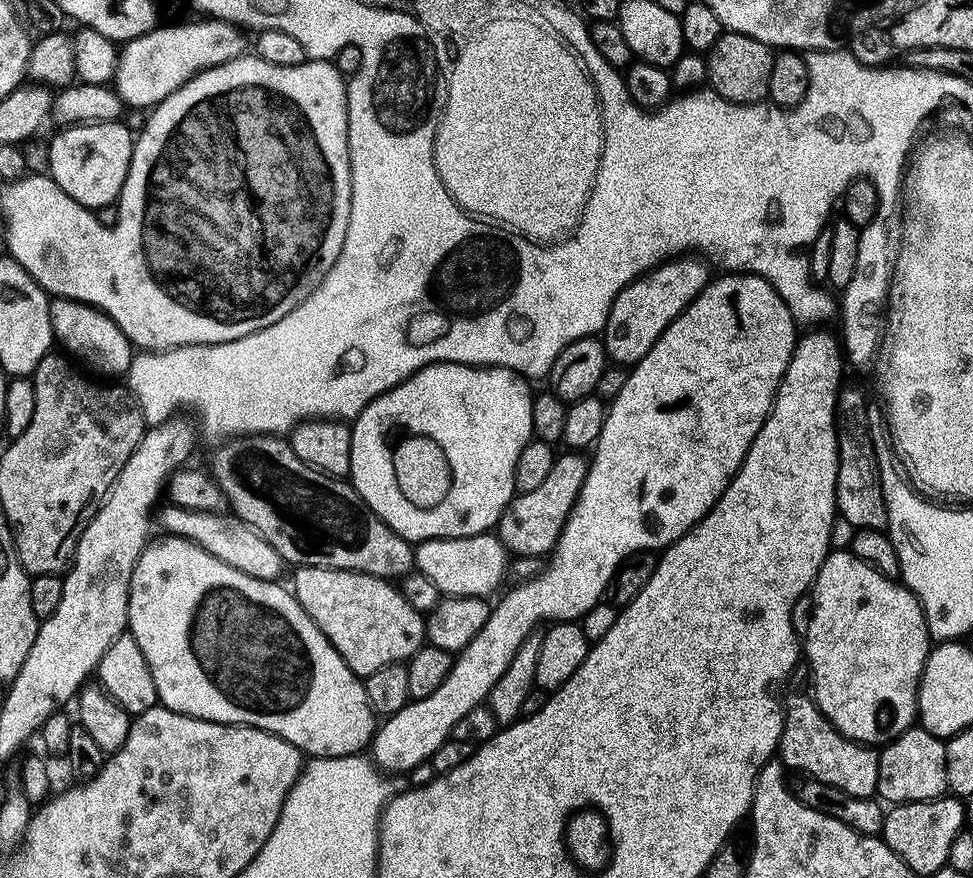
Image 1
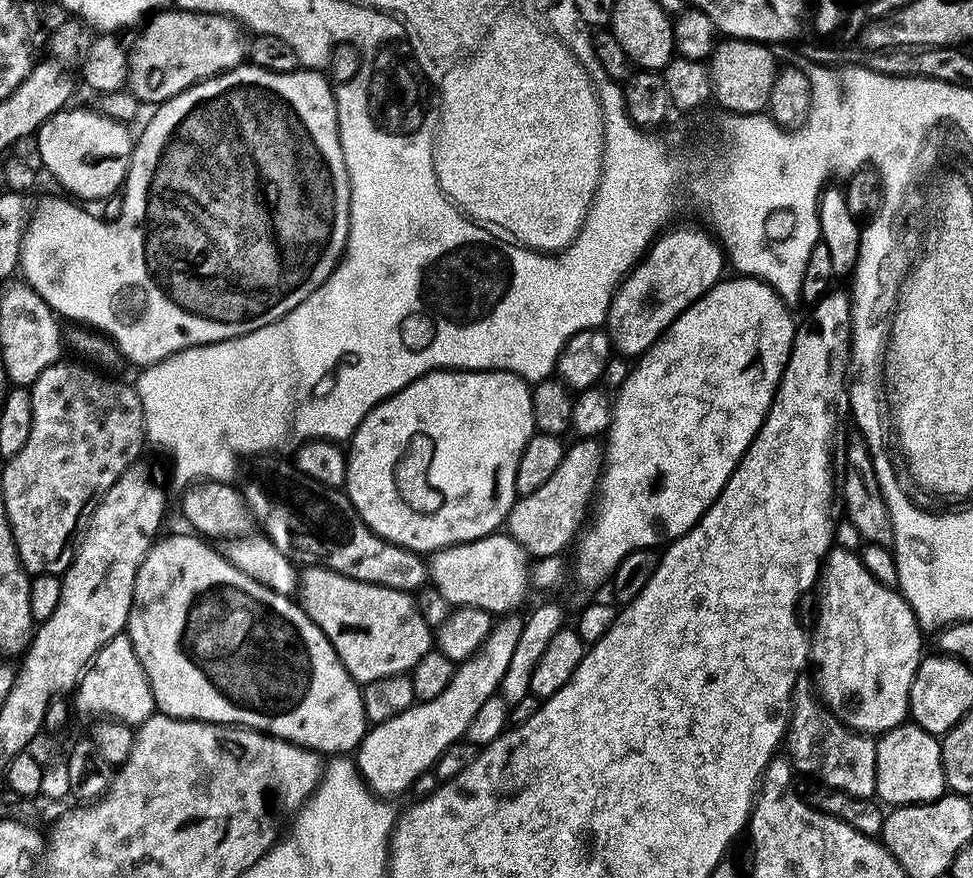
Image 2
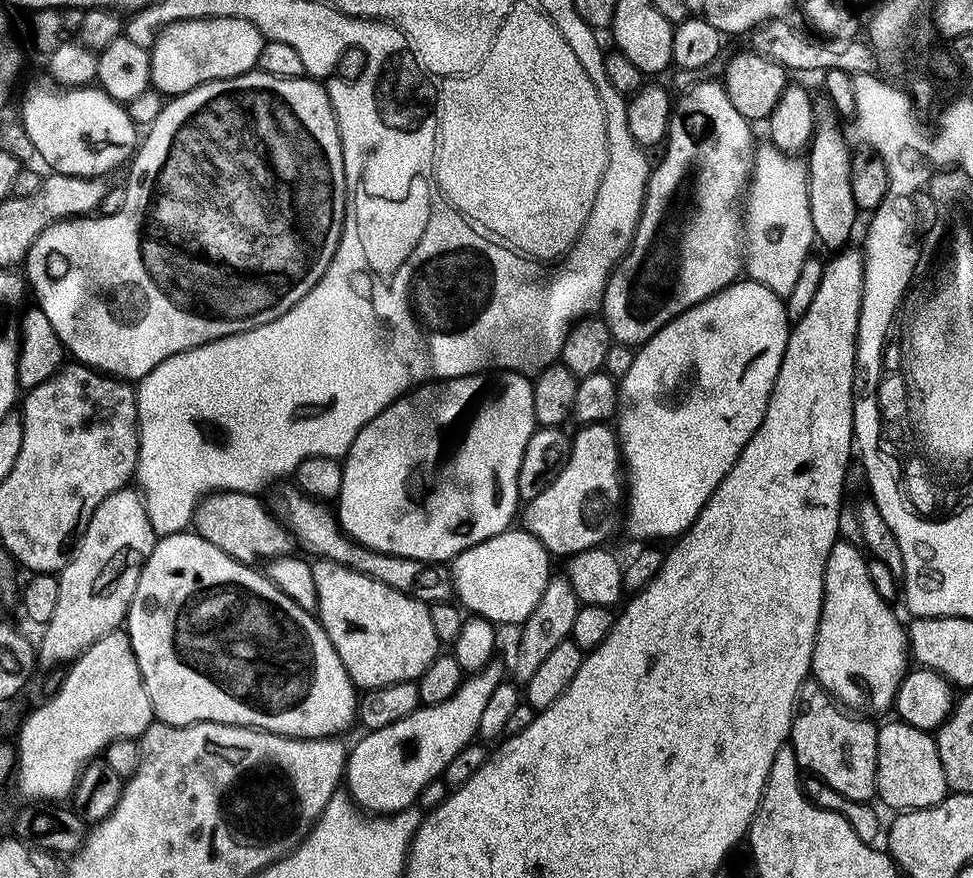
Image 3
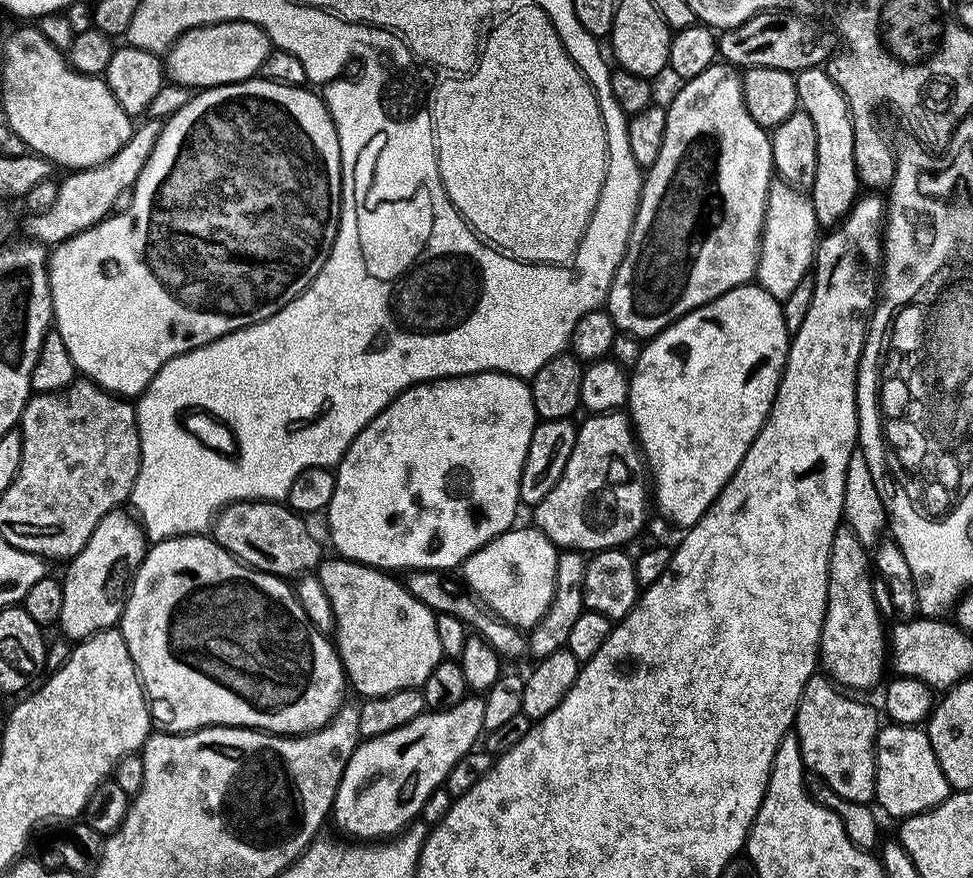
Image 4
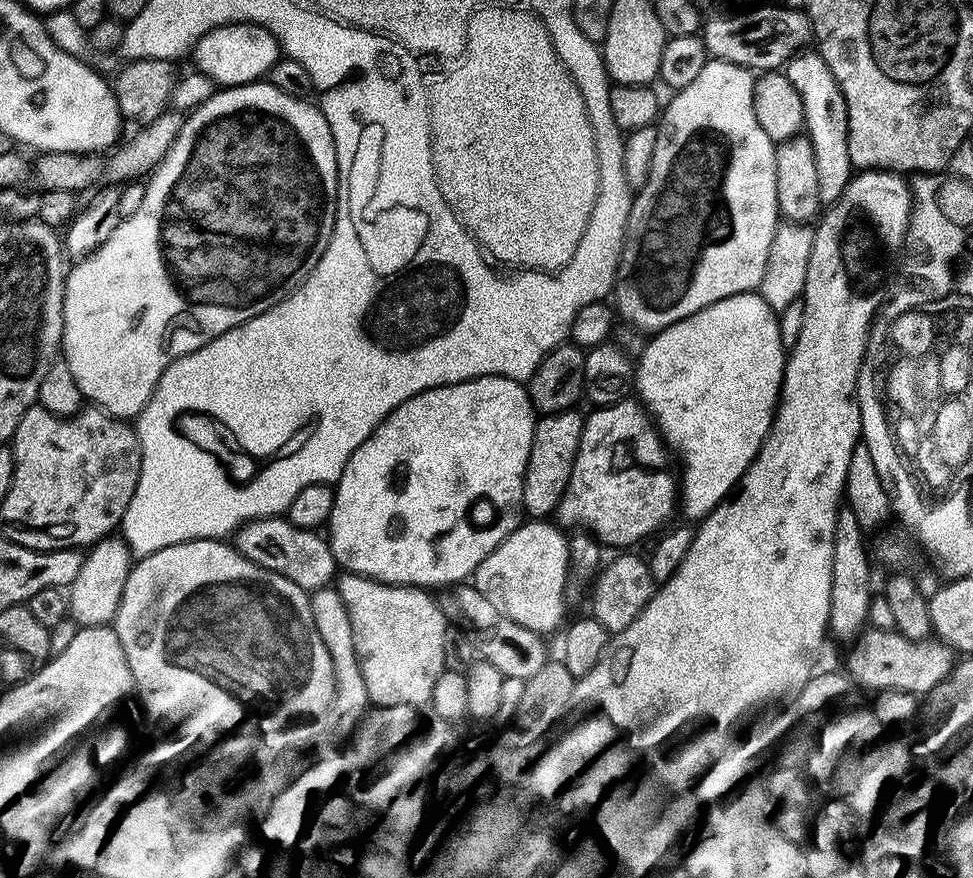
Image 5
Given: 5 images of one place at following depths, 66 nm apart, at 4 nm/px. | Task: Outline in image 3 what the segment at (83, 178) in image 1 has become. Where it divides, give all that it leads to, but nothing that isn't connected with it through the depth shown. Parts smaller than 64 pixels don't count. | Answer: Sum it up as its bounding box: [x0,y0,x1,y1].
[18,86,138,178]

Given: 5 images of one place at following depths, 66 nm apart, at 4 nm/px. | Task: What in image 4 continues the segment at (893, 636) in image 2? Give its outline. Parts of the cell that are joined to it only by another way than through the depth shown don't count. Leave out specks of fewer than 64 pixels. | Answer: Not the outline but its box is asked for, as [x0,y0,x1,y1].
[818,530,886,690]

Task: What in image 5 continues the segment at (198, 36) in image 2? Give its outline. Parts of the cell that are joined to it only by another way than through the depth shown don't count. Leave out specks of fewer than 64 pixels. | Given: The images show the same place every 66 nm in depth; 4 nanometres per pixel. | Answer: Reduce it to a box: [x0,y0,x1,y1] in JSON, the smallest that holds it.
[190,24,281,86]

